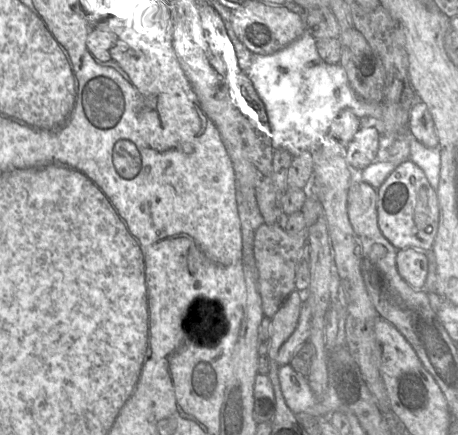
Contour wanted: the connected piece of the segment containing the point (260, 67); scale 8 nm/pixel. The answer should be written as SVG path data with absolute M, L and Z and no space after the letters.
M308 33L301 34L280 51L267 56L253 56L245 73L251 80L258 96L264 103L272 132L274 149L285 149L294 157L304 151L317 150L330 125L344 109L352 111L360 120L368 120L370 127L384 132L386 120L385 104L368 103L359 100L348 84L343 69L338 65L324 63L316 49L316 41Z

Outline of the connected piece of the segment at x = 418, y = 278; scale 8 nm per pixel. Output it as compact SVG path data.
M405 248L398 250L396 256L400 276L415 289L424 289L428 276L429 259L425 252Z

